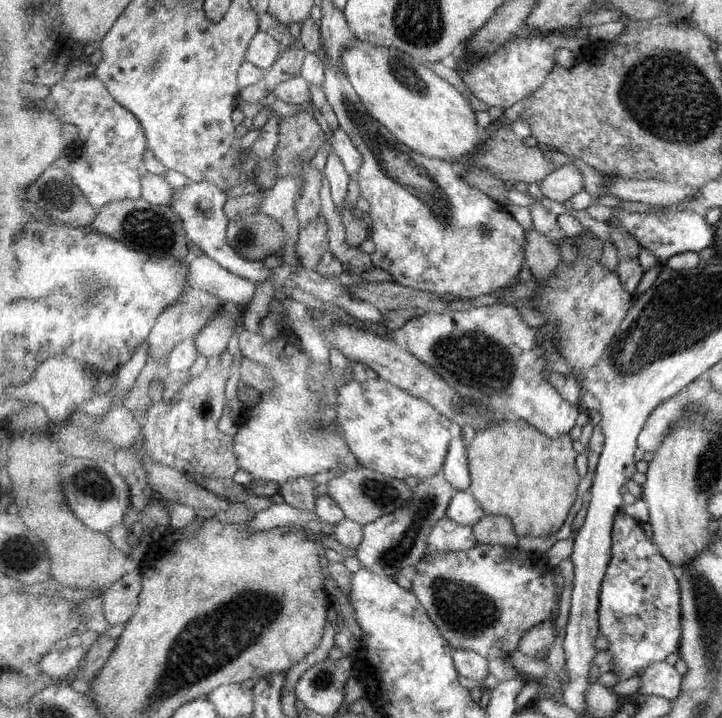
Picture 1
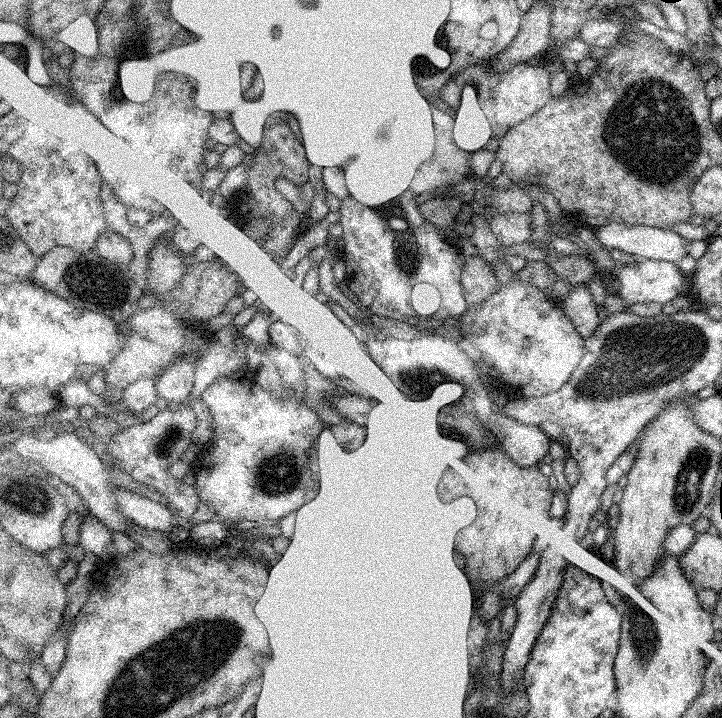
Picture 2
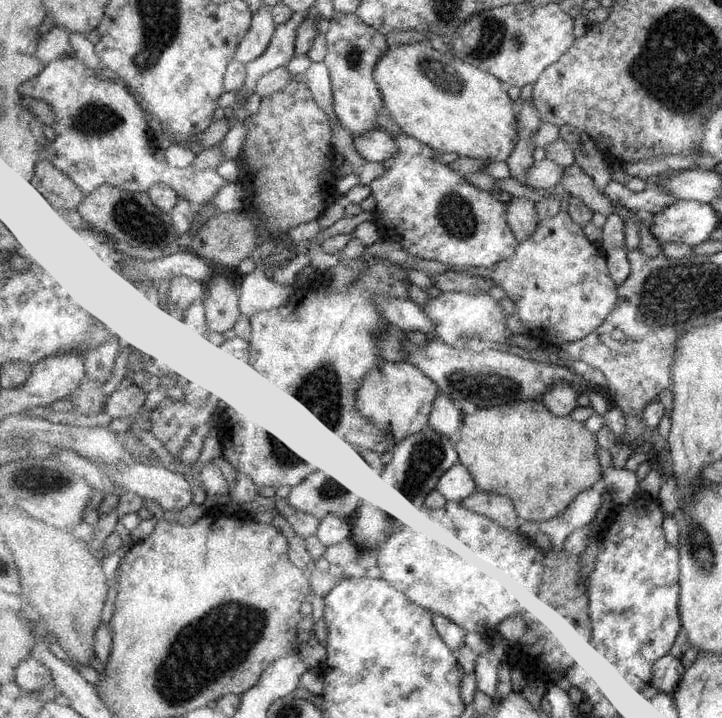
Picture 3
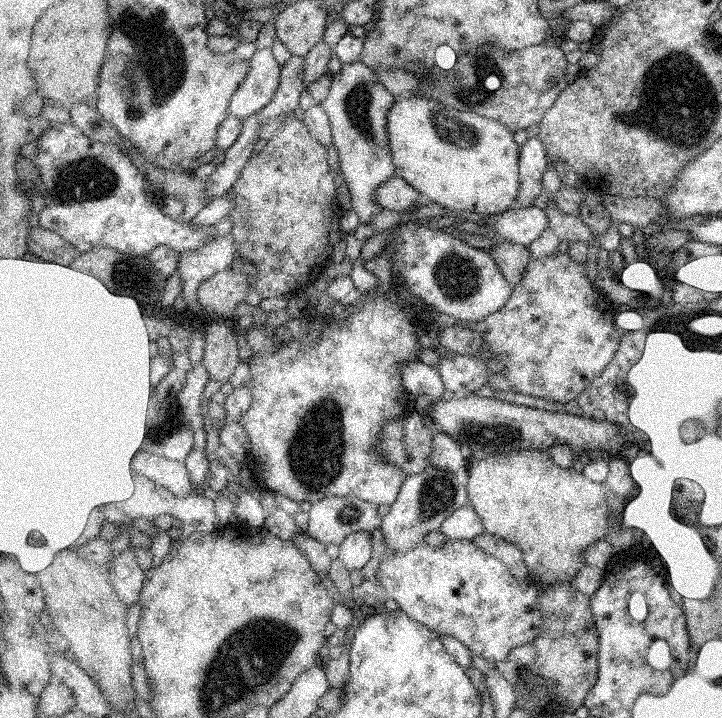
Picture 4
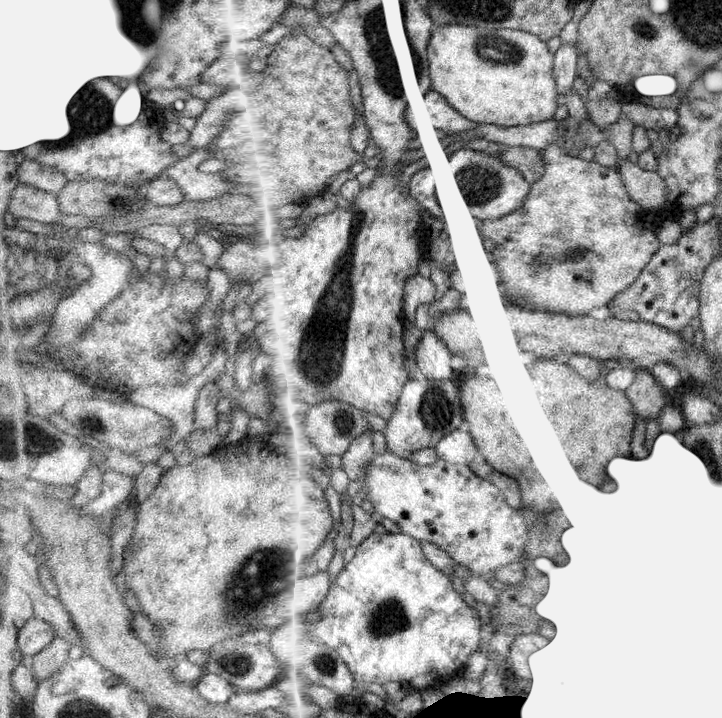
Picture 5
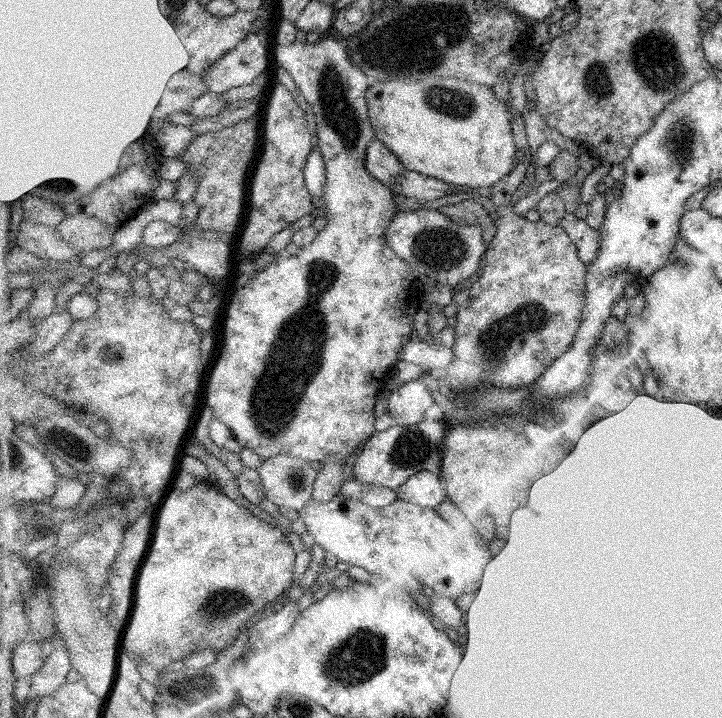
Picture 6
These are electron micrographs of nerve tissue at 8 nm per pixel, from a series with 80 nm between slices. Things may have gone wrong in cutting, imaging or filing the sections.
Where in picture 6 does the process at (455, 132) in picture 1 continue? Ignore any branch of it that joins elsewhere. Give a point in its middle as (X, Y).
(456, 131)

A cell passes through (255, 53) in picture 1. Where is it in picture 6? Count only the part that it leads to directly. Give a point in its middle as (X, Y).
(243, 66)

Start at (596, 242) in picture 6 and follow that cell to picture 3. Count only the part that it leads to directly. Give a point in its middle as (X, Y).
(665, 298)

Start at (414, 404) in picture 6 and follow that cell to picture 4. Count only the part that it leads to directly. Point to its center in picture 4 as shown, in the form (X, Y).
(447, 454)

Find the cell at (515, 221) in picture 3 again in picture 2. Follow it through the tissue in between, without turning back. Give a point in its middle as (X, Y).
(480, 281)

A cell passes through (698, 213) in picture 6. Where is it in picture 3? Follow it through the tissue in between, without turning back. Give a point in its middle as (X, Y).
(690, 222)

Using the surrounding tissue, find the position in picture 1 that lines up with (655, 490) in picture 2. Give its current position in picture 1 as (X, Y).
(676, 458)

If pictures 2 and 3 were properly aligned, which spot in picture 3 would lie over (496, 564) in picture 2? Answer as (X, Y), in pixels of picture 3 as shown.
(551, 499)

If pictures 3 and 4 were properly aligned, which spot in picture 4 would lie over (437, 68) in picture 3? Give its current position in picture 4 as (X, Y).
(439, 114)

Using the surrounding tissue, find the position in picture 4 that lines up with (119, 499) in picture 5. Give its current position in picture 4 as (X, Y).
(115, 562)

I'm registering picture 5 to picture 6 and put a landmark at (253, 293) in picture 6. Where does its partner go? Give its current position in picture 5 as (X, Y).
(307, 235)

